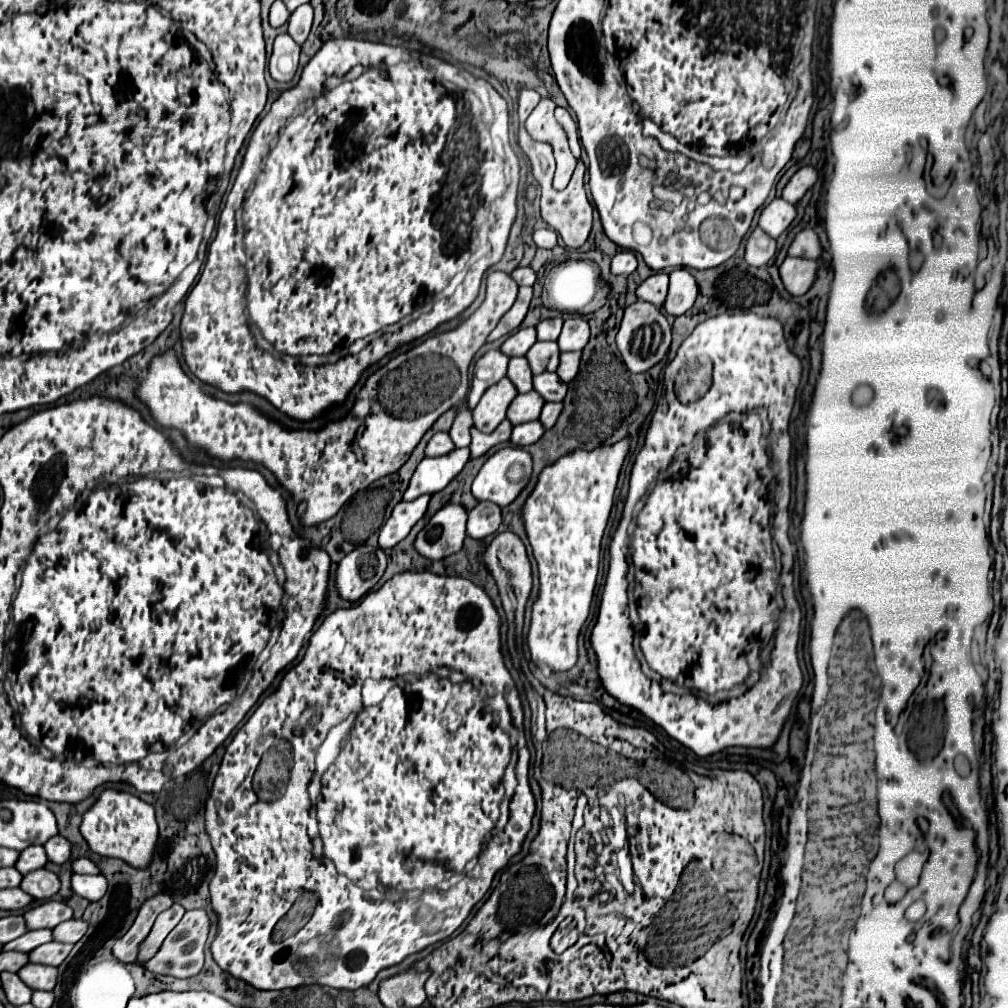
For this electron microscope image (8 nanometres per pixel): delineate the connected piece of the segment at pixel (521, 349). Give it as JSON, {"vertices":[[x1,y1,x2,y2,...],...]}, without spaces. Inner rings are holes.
{"vertices":[[520,328,502,344,502,352,508,356,526,356,528,348,536,342,536,328]]}

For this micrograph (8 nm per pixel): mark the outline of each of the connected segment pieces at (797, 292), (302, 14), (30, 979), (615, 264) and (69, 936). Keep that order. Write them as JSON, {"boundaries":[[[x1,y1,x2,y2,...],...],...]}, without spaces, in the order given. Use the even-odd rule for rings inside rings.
{"boundaries":[[[788,256,784,260,784,264,780,266,780,276,782,276,782,282,784,282,786,290,792,296,802,296,814,284,816,270,818,270,818,262,816,260]],[[304,4,304,6,296,8,296,10,290,14,288,34,290,34,298,44,304,44,304,40,308,38,310,26,312,26,312,16,314,16,314,10,312,10,310,4]],[[26,964,18,976,32,990,54,990,58,982,58,968,42,966,42,964]],[[618,252,614,258,612,258,612,274,624,274,624,276,630,276,638,266,638,260,634,256,634,252]],[[72,918,72,920,66,920,66,922,58,924,58,926,52,930,52,934,54,934,54,938,56,938,58,942,76,944,76,942,86,934,86,930,88,930,88,922]]]}

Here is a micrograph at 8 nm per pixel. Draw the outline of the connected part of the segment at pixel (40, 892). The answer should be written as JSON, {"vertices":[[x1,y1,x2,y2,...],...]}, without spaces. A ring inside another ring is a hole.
{"vertices":[[42,868,42,870,34,870,34,872,26,874,20,888,36,900,48,900,54,894,58,894,60,878,58,878,58,874]]}

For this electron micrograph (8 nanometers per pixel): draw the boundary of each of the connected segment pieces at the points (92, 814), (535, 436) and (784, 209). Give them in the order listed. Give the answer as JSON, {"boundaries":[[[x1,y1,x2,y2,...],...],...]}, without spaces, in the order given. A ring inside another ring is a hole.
{"boundaries":[[[104,790,98,802,84,814,80,832,92,852,106,858,120,858,126,864,132,864,132,868,146,868,148,862,152,862,152,852,156,852,158,824,154,818,154,808,126,792]],[[536,420,536,422,528,422,528,424,518,424,518,426,514,426,514,430,512,430,512,444,516,444,516,446,530,446,530,444,534,444,536,440,540,440,540,436,544,434,546,430,544,430,544,426,540,424,540,420]],[[774,198,760,214,758,226,770,234,772,238,778,238,796,218,796,206,792,206,790,202,782,200,782,198]]]}

